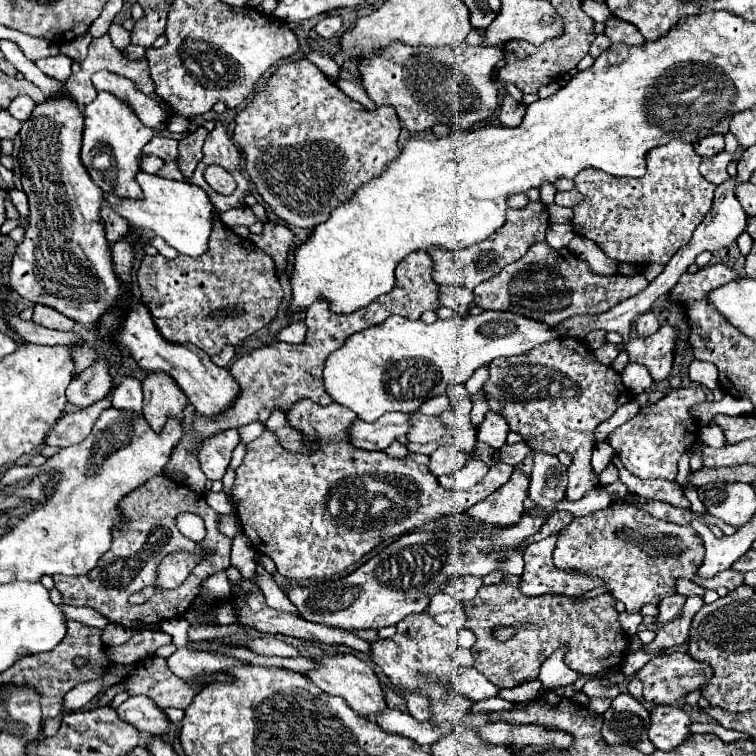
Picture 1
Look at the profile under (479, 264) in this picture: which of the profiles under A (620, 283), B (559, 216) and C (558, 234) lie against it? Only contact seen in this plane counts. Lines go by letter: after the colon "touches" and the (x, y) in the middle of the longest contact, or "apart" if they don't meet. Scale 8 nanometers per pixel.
A: touches (509, 263)
B: touches (548, 214)
C: touches (545, 231)

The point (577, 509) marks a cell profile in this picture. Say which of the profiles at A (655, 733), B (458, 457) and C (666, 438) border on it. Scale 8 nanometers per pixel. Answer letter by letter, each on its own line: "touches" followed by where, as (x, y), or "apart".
A: apart
B: apart
C: apart

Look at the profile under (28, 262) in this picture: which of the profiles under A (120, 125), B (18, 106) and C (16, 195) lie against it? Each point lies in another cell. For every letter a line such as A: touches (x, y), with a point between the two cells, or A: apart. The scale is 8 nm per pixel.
A: touches (82, 162)
B: touches (31, 114)
C: touches (27, 201)

